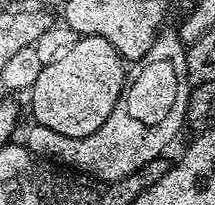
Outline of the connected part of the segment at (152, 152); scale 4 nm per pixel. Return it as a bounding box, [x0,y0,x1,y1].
[22,32,189,184]

